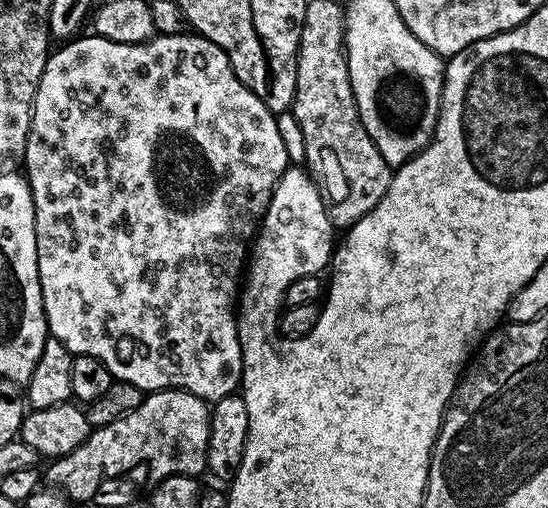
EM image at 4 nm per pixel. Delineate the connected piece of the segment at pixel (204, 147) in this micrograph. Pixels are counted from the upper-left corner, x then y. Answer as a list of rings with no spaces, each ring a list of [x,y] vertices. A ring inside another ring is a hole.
[[[181,32],[179,34],[156,34],[149,38],[147,42],[139,42],[138,44],[118,44],[114,40],[106,40],[105,38],[84,37],[77,36],[65,41],[63,44],[57,45],[60,46],[57,50],[55,47],[49,53],[46,68],[42,72],[42,80],[38,84],[36,95],[32,101],[32,123],[28,133],[28,142],[24,145],[22,155],[22,161],[24,161],[25,166],[23,169],[26,171],[28,187],[32,189],[34,208],[36,209],[38,276],[42,284],[42,304],[48,321],[48,333],[51,337],[57,338],[62,344],[66,344],[66,348],[72,355],[85,354],[102,360],[102,364],[106,364],[106,368],[110,368],[112,377],[117,382],[129,382],[145,392],[185,390],[194,396],[203,398],[209,404],[215,404],[215,402],[222,400],[228,394],[237,393],[244,376],[246,354],[242,349],[241,335],[236,328],[236,311],[234,307],[238,302],[238,291],[242,286],[242,275],[246,270],[246,259],[250,253],[250,243],[255,239],[256,232],[260,229],[260,220],[268,210],[268,205],[272,199],[272,189],[276,187],[278,180],[290,165],[288,146],[284,143],[284,134],[280,131],[279,124],[276,123],[279,122],[277,115],[272,114],[270,108],[266,108],[266,104],[262,104],[262,100],[258,96],[254,96],[254,92],[250,92],[250,88],[246,88],[246,84],[242,84],[242,80],[238,80],[238,76],[228,59],[228,53],[222,48],[218,48],[218,44],[214,44],[208,38],[201,38],[195,32]]]

